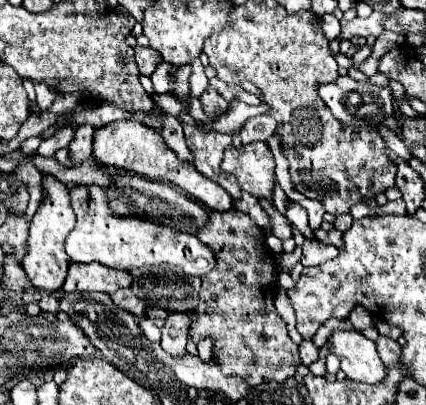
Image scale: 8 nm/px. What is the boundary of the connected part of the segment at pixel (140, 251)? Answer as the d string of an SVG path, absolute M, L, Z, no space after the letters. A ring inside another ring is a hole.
M79 185L69 191L73 211L77 215L75 229L65 239L65 251L75 263L101 263L113 269L131 269L145 265L171 263L181 267L187 275L207 275L215 267L213 251L199 243L195 235L175 231L167 225L153 223L141 217L123 217L111 211L107 193L97 185Z

